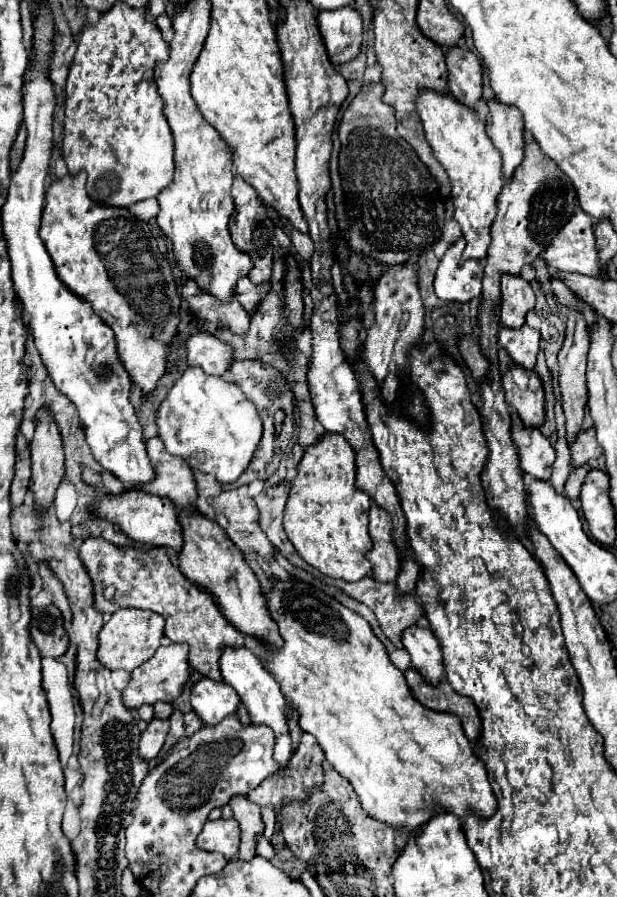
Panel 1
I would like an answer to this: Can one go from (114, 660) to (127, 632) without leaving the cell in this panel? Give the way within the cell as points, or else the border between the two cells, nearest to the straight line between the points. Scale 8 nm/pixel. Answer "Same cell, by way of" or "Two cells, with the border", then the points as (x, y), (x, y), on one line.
Same cell, by way of (130, 639)

